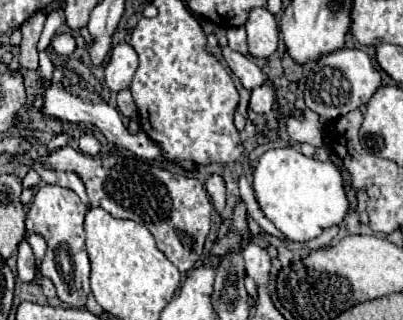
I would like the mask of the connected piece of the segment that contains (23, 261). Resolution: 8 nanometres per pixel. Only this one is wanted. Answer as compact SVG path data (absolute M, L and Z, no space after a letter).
M23 240L19 244L19 254L17 254L17 274L19 274L19 280L21 282L33 282L35 280L35 256L33 256L33 250L29 246L27 240Z

